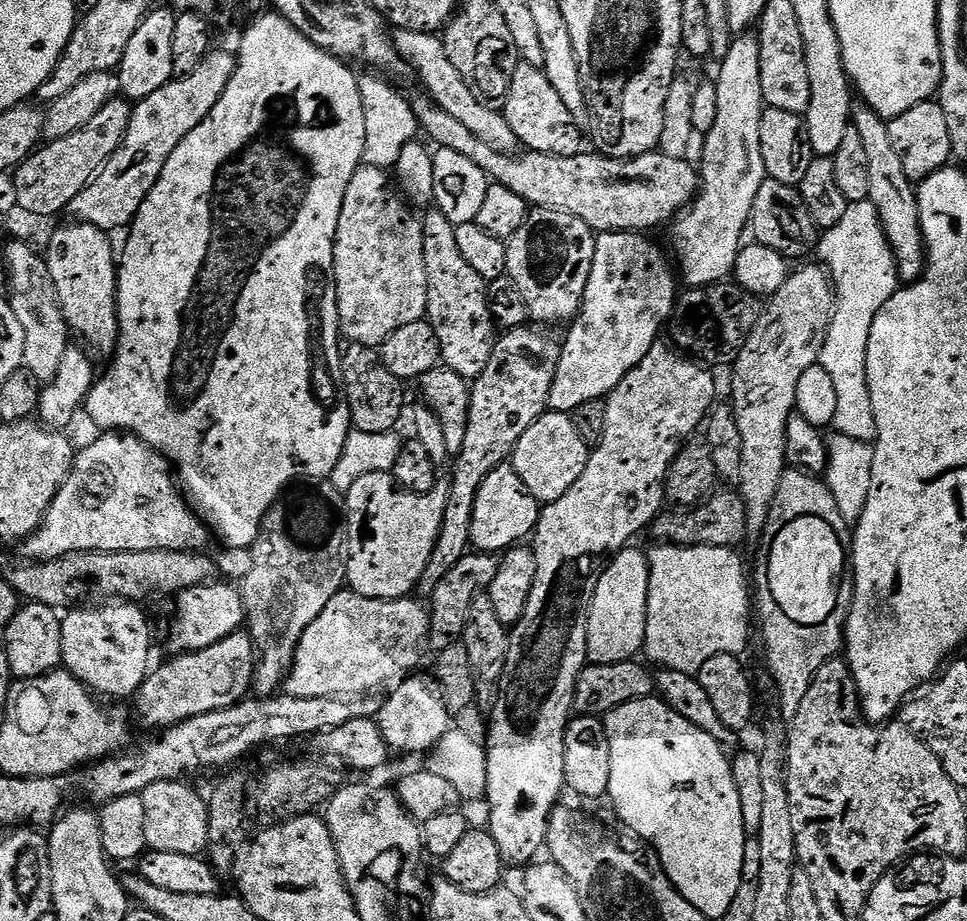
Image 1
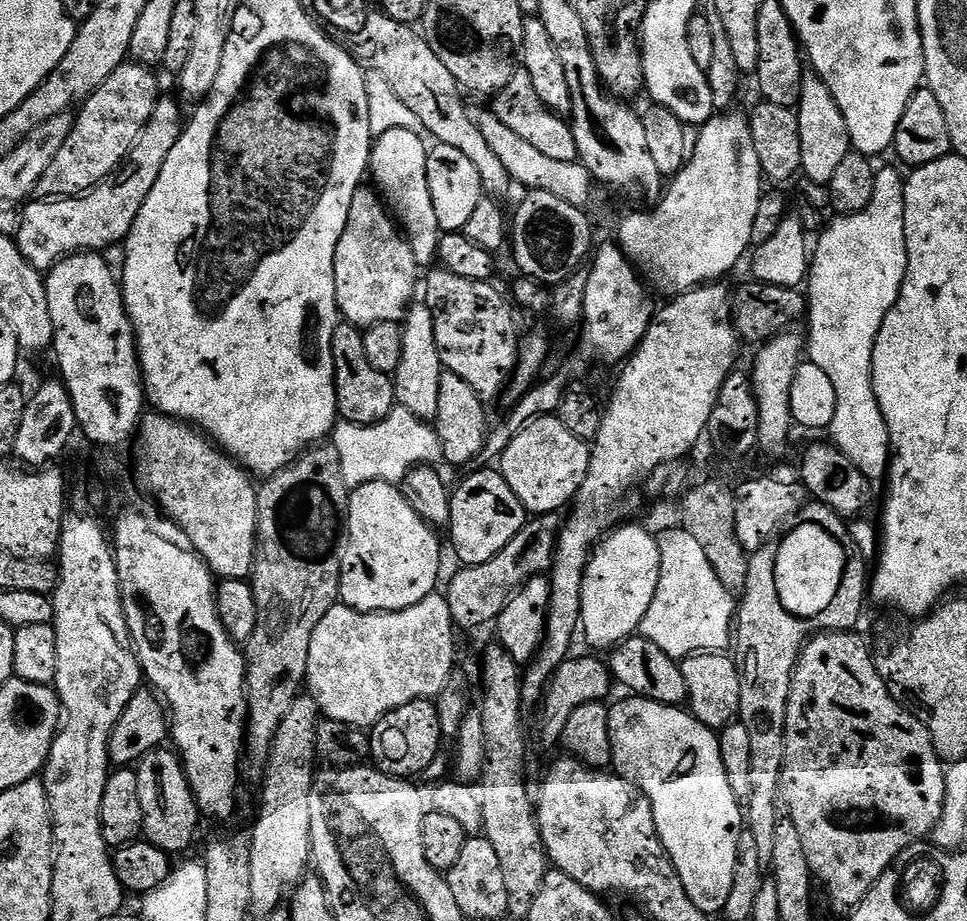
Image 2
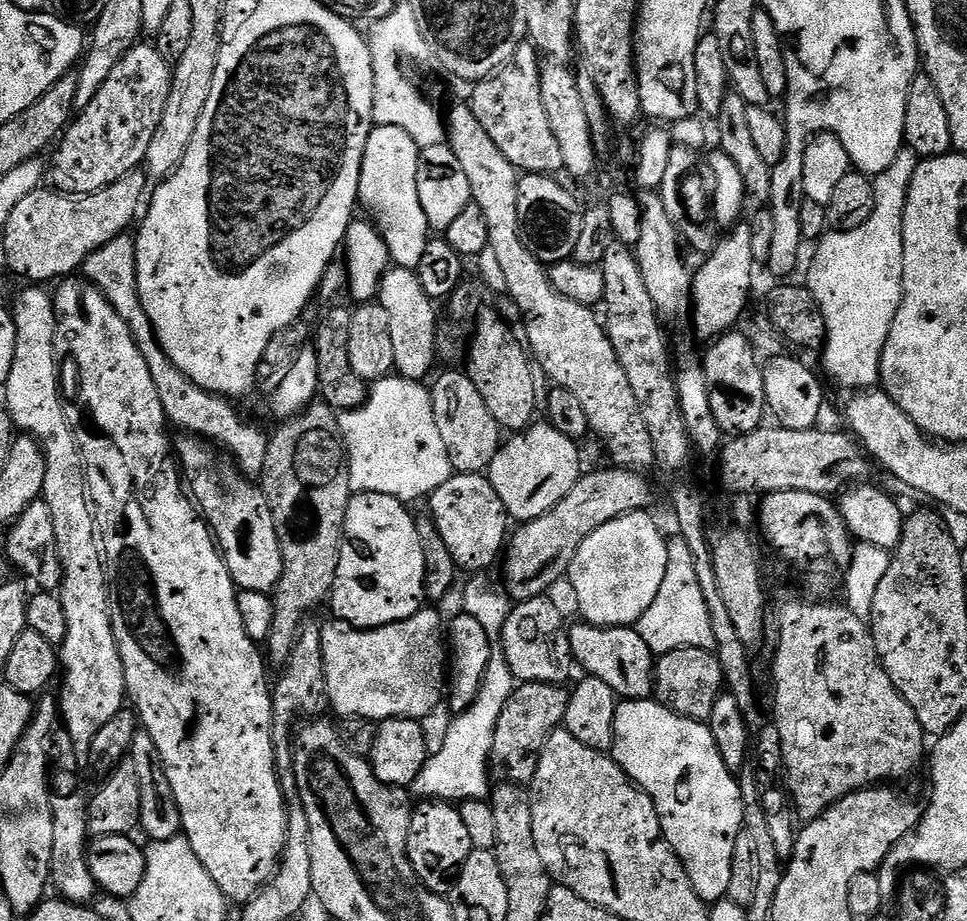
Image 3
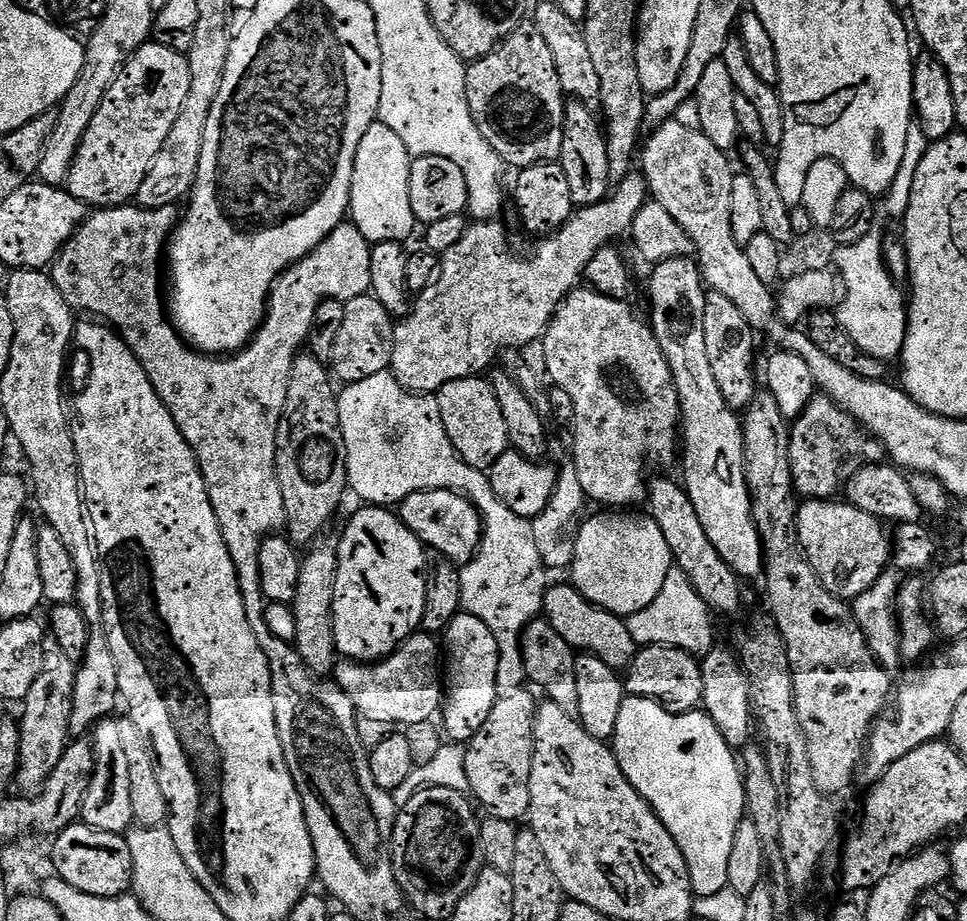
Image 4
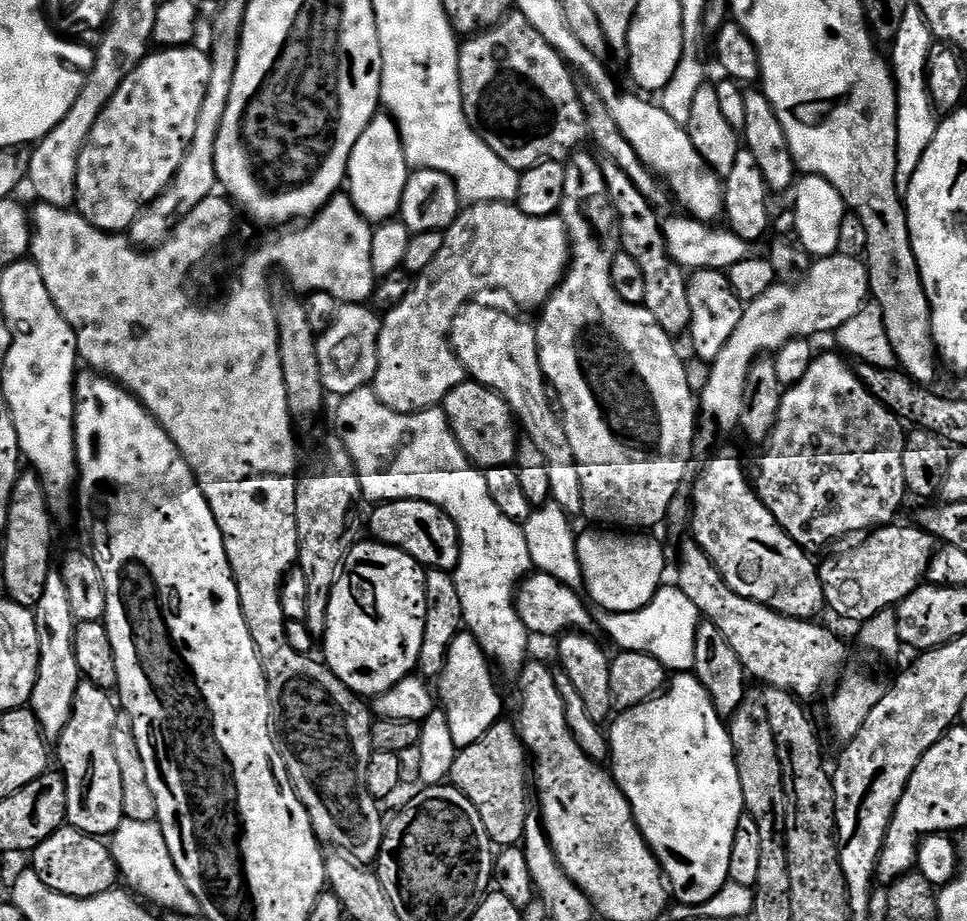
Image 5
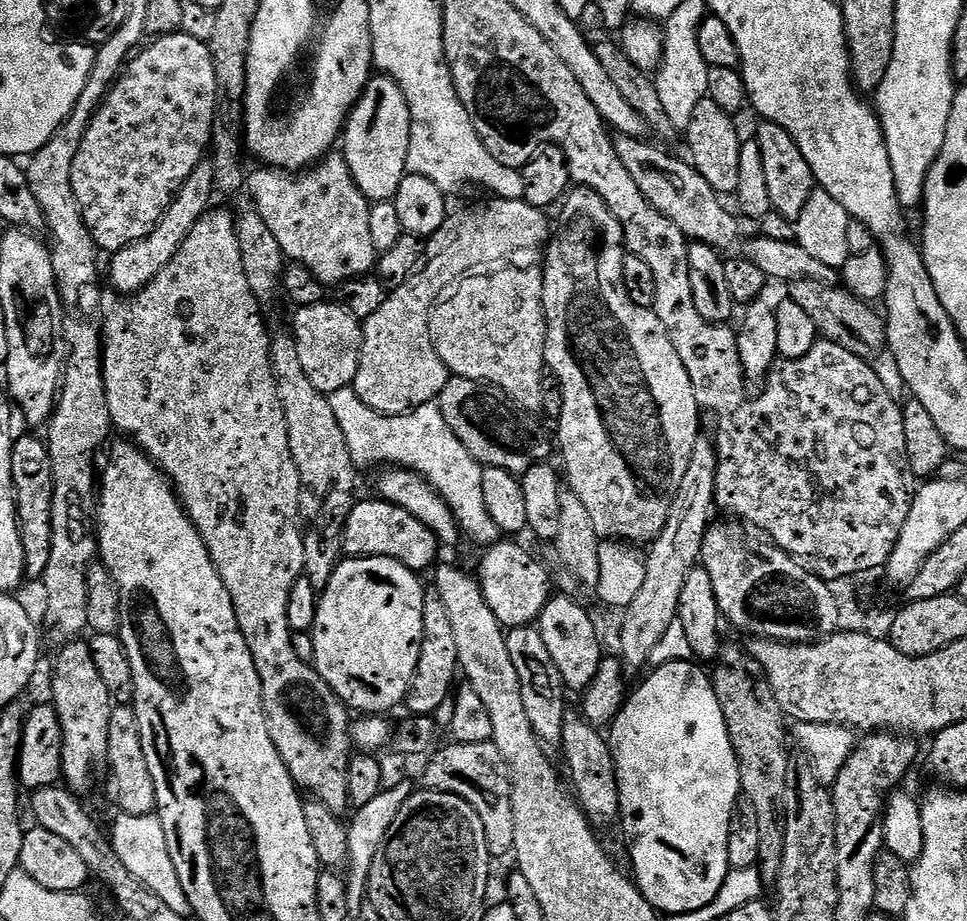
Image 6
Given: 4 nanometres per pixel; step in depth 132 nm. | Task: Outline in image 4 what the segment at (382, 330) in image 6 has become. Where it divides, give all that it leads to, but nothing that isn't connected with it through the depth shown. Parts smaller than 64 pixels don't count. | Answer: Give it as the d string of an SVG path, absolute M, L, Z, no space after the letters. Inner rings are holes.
M634 170L627 178L626 182L622 182L611 193L610 198L600 204L594 204L591 208L580 208L573 211L568 221L553 236L541 239L540 244L536 248L536 253L527 260L524 256L519 256L512 249L512 244L508 241L508 232L500 225L500 222L476 222L465 230L462 238L458 242L458 246L450 246L450 250L443 253L442 259L438 264L438 275L431 288L419 293L415 297L414 303L411 305L410 311L395 325L396 337L394 338L394 350L392 351L392 362L390 371L396 377L396 381L409 392L417 394L435 394L440 391L442 386L446 386L446 382L454 382L461 380L467 376L480 376L492 364L496 352L500 352L503 348L524 348L527 344L532 344L541 339L544 333L548 331L548 325L552 322L552 317L556 315L557 308L561 302L571 294L573 288L581 283L586 266L595 258L600 251L609 247L619 236L627 237L629 235L634 218L642 210L644 204L649 203L650 193L648 190L648 181L644 178L643 171Z

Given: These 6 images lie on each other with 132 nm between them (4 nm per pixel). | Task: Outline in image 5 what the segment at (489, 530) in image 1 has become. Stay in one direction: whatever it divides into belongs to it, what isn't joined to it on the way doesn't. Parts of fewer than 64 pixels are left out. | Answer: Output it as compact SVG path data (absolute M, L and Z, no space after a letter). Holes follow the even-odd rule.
M386 500L375 505L366 528L372 531L373 541L401 548L425 569L441 568L452 572L460 557L460 534L456 523L441 508L425 500Z

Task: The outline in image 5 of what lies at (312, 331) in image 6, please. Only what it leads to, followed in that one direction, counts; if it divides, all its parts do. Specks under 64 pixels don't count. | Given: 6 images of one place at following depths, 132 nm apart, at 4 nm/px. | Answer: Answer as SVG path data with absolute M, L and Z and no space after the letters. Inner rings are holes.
M367 303L340 304L332 325L319 333L318 367L322 370L322 386L325 393L343 398L354 394L354 390L367 388L375 381L378 370L378 338L381 317Z

